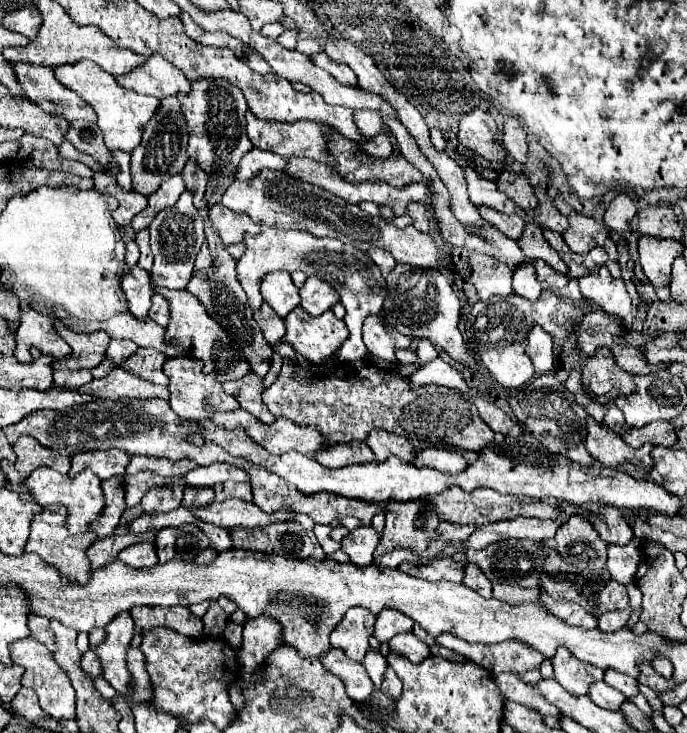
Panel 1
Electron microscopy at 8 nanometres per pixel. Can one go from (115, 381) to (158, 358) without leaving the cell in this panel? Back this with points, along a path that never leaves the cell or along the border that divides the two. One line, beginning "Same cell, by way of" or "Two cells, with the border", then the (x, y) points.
Two cells, with the border (119, 366), (128, 374), (135, 374), (155, 385), (167, 387)

